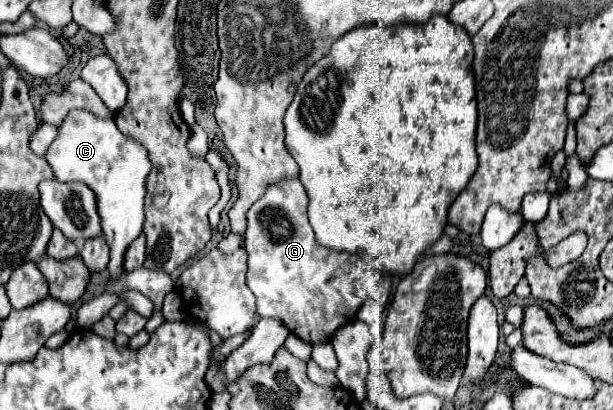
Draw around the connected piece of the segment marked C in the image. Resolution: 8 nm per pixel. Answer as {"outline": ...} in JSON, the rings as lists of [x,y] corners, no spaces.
{"outline":[[[73,111],[59,125],[59,135],[47,151],[47,161],[51,163],[59,181],[83,181],[95,191],[103,221],[103,235],[111,249],[107,271],[111,273],[111,279],[125,275],[125,251],[129,243],[141,233],[143,225],[145,177],[149,173],[145,149],[137,145],[137,141],[123,137],[113,119],[99,119],[89,111]]]}

